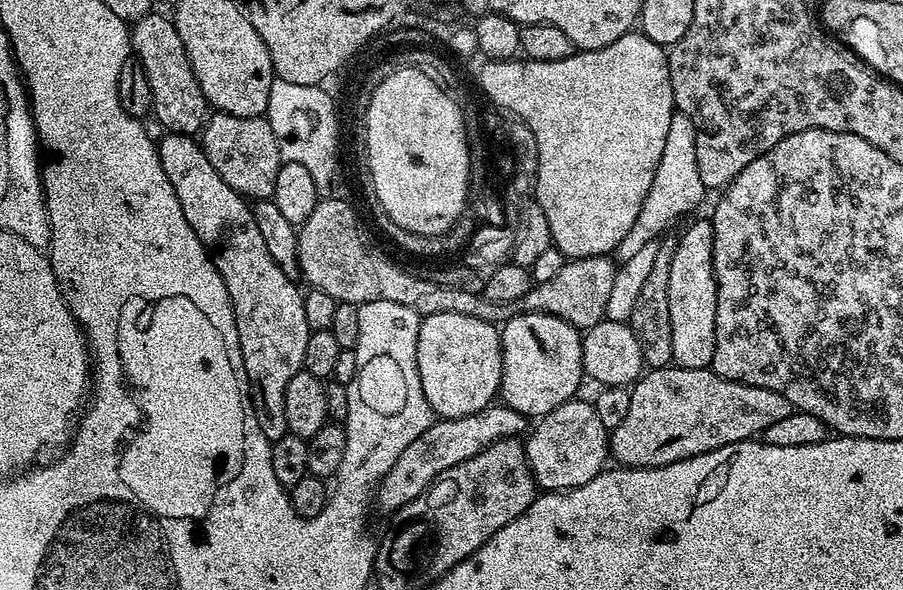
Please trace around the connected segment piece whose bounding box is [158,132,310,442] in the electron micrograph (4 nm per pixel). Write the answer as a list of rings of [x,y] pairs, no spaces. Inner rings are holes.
[[[168,132],[164,137],[159,137],[158,147],[162,170],[166,170],[166,178],[170,178],[170,186],[174,186],[178,202],[182,202],[182,214],[186,214],[186,222],[190,222],[194,234],[198,234],[198,238],[204,243],[222,282],[226,282],[238,326],[238,342],[242,350],[242,362],[246,366],[248,387],[252,390],[252,405],[258,418],[258,427],[270,442],[282,438],[289,432],[286,426],[286,386],[290,386],[290,378],[294,378],[294,374],[303,369],[310,331],[301,289],[296,289],[297,281],[282,274],[278,262],[270,258],[270,250],[266,250],[266,242],[258,230],[258,222],[249,201],[229,184],[222,182],[222,174],[218,174],[214,166],[210,166],[210,158],[206,158],[203,147],[193,137]]]

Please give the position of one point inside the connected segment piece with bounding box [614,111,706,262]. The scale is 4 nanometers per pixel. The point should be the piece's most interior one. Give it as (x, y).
(676, 190)

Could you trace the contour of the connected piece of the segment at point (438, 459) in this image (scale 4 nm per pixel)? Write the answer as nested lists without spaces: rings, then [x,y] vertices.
[[[503,402],[493,403],[480,412],[462,418],[437,419],[418,438],[414,438],[402,454],[398,454],[398,462],[378,485],[378,504],[380,500],[381,506],[389,510],[408,504],[422,495],[436,481],[436,476],[442,474],[442,470],[450,470],[450,466],[458,466],[458,462],[474,458],[474,454],[486,450],[494,442],[523,437],[529,428],[529,417],[506,407]]]

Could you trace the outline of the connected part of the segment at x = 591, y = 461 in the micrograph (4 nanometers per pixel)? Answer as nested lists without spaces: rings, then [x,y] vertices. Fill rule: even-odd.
[[[580,399],[562,402],[562,406],[550,410],[550,414],[539,417],[523,441],[537,489],[564,492],[567,488],[586,486],[586,482],[605,471],[609,463],[610,432],[602,426],[594,404]]]

